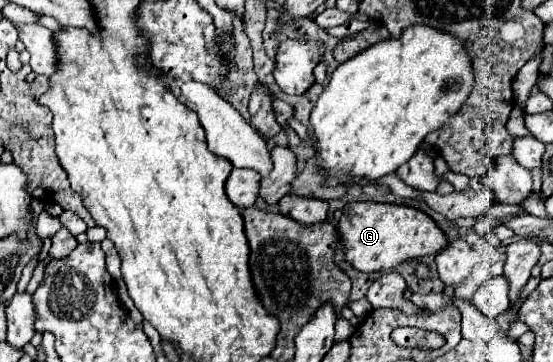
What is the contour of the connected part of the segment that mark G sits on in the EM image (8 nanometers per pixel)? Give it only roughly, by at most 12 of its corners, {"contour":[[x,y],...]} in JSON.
{"contour":[[349,203],[345,261],[387,271],[449,241],[419,209]]}

